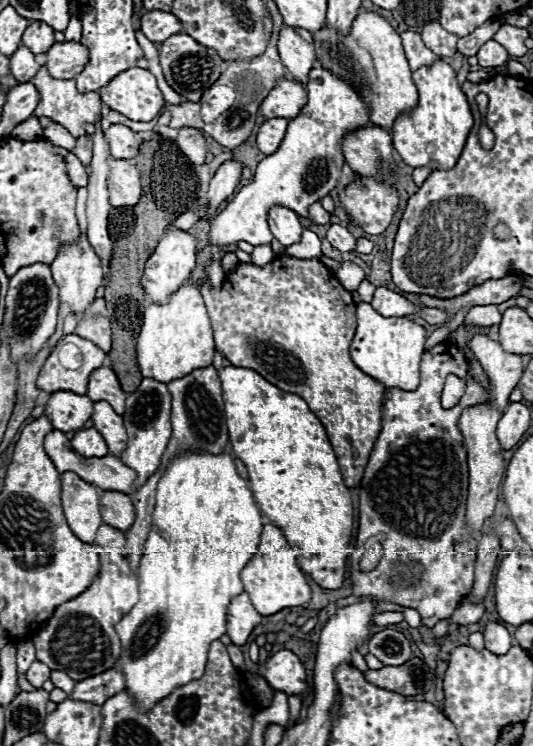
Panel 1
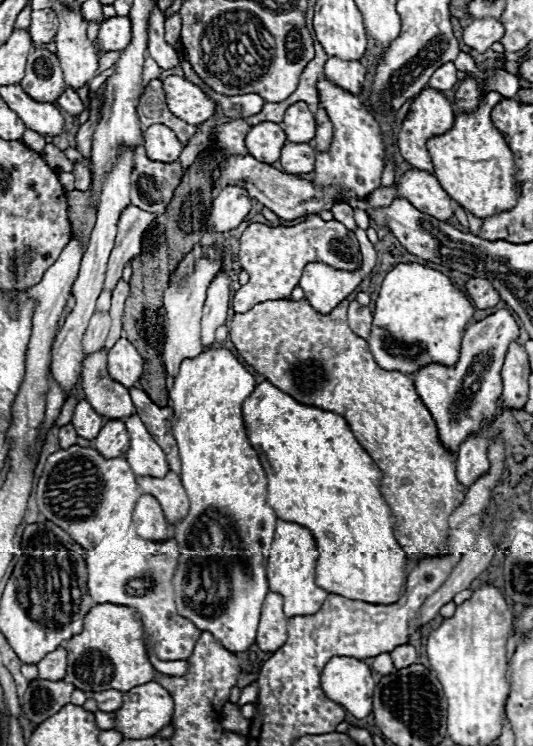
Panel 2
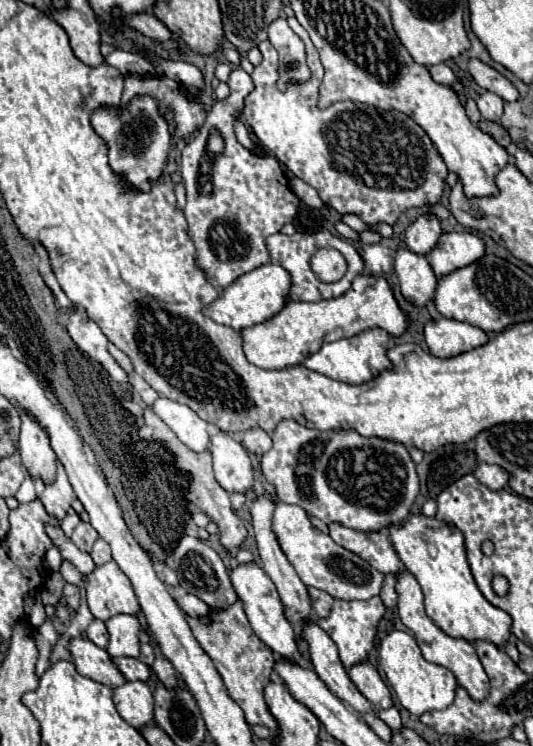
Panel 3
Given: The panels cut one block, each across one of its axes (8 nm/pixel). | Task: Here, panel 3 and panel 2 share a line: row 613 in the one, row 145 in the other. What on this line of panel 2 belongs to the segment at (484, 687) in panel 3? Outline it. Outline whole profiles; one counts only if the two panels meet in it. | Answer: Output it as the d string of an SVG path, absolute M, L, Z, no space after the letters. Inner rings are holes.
M426 86L412 102L402 126L400 126L400 132L398 132L398 146L400 146L400 154L404 156L406 162L410 162L414 168L418 170L426 170L426 172L432 172L432 160L428 156L428 150L426 150L426 140L432 138L432 136L438 136L438 134L444 134L446 130L452 128L452 122L454 122L454 110L452 110L452 104L434 88Z

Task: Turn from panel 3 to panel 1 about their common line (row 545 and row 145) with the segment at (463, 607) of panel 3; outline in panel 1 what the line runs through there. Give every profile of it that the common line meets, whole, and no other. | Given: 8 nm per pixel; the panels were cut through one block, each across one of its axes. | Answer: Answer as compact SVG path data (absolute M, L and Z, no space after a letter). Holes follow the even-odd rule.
M436 60L430 66L422 66L418 70L414 70L412 80L414 80L414 84L418 88L418 104L408 114L400 114L394 120L394 126L392 126L394 150L412 168L418 168L418 166L452 168L456 164L458 156L462 154L462 148L466 144L466 136L468 136L468 132L472 128L472 112L470 112L470 106L468 106L468 100L466 100L464 92L460 90L460 84L456 80L456 72L444 60Z

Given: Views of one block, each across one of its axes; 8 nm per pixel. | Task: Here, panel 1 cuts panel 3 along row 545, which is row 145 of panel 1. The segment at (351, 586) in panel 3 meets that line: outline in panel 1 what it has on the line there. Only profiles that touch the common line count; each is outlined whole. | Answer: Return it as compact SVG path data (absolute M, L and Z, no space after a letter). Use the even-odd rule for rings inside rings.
M312 68L308 74L308 102L302 106L300 114L288 122L286 136L278 150L264 160L260 160L250 184L242 186L232 202L214 218L210 230L210 242L218 248L236 244L240 240L254 246L270 244L274 239L268 224L266 210L274 204L294 210L298 216L310 218L310 204L326 196L338 182L344 164L344 154L338 142L346 132L370 124L368 110L360 100L358 92L344 80L336 78L324 68Z

